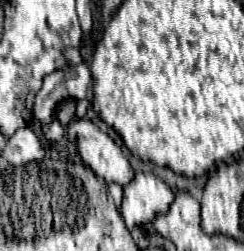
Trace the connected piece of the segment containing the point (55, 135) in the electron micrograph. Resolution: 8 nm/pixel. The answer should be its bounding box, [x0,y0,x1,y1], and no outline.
[42,119,64,141]

